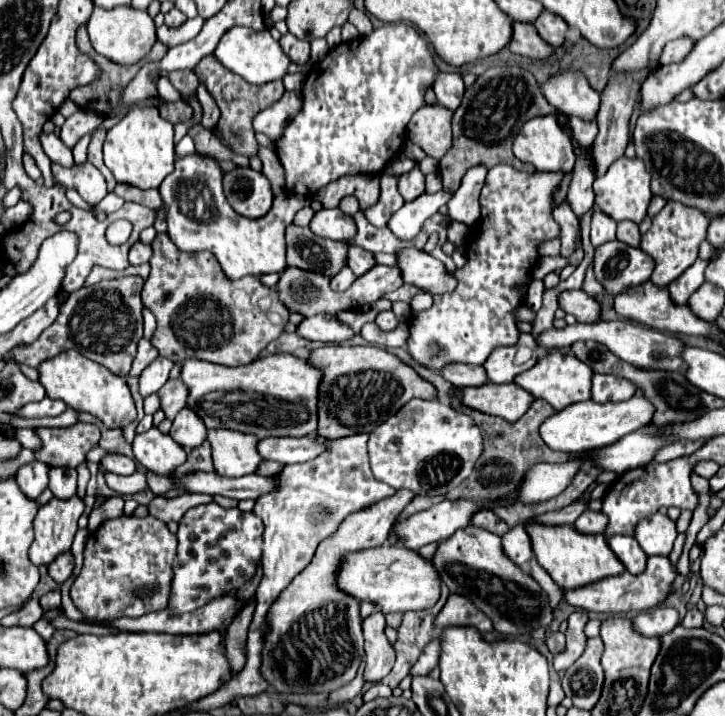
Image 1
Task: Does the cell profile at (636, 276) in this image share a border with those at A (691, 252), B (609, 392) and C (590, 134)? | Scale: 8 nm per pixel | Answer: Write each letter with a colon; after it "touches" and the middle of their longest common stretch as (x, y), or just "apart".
A: touches (651, 258)
B: apart
C: apart

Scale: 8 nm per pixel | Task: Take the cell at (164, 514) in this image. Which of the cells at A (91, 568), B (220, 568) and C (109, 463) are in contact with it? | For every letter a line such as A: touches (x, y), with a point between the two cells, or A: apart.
A: touches (157, 518)
B: touches (193, 507)
C: apart

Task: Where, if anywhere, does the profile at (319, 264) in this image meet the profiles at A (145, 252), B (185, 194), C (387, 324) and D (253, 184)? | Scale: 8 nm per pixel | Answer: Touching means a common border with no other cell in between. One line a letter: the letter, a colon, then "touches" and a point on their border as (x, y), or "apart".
A: apart
B: touches (286, 245)
C: apart
D: apart

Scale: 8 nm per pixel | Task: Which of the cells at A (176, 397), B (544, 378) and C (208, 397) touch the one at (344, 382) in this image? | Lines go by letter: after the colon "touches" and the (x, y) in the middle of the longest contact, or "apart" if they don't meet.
A: apart
B: apart
C: touches (317, 390)

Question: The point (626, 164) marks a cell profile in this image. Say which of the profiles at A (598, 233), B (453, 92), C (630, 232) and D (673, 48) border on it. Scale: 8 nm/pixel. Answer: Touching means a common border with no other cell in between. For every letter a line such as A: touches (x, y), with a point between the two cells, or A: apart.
A: touches (605, 213)
B: apart
C: touches (629, 220)
D: apart

